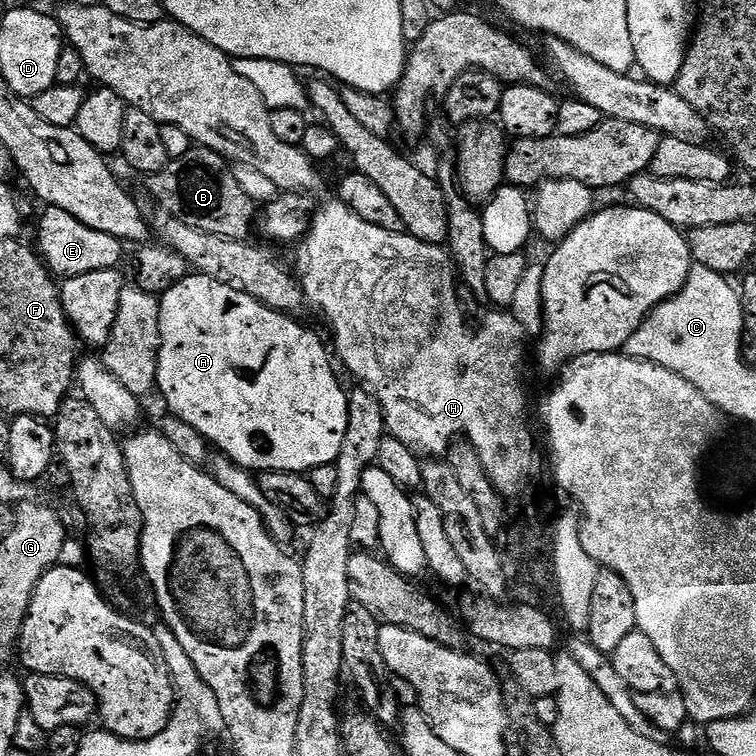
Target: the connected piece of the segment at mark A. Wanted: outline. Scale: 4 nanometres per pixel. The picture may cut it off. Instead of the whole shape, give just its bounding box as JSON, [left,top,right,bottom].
[156,274,348,474]

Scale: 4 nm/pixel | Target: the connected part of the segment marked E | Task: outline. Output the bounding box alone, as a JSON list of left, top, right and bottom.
[36,207,125,278]

